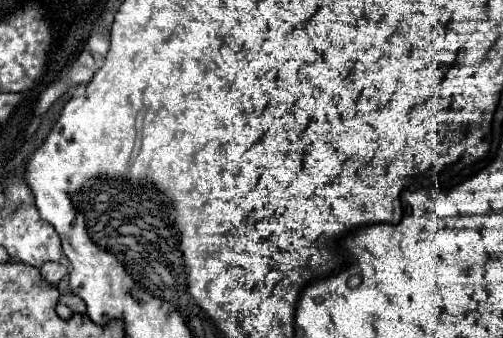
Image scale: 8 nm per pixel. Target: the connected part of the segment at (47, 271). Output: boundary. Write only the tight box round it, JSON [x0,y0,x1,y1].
[41,263,67,287]

